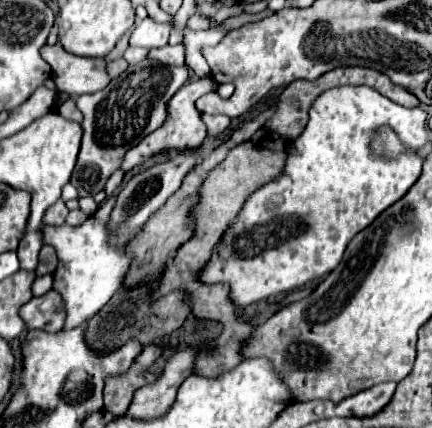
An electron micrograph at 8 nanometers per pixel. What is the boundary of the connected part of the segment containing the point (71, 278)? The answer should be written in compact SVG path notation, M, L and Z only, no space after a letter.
M114 196L102 202L102 206L92 214L84 224L80 226L68 226L62 224L58 228L54 226L42 226L42 242L54 246L58 254L58 268L54 272L54 284L52 290L56 290L62 296L64 310L66 310L66 322L64 330L78 328L84 322L88 322L122 286L124 274L130 268L132 256L124 248L116 248L108 242L108 216L114 206Z

